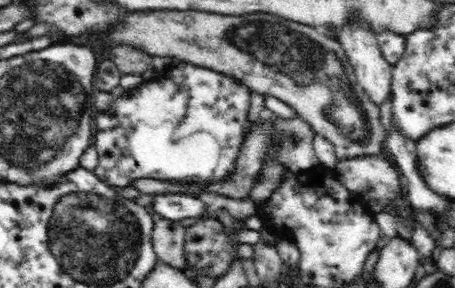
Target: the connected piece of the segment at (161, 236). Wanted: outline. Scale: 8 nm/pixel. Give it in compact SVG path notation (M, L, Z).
M155 218L154 227L152 227L153 233L151 234L151 243L156 259L158 262L170 265L170 267L176 268L180 271L191 271L192 267L189 267L189 261L187 261L186 250L186 227L181 222L173 222L167 219Z

